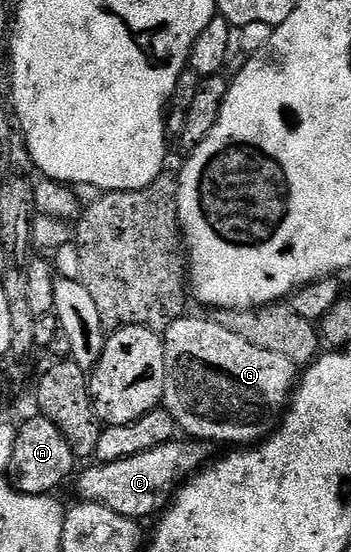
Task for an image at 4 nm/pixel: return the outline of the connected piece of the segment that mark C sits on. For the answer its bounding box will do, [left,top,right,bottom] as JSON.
[80,440,209,519]

